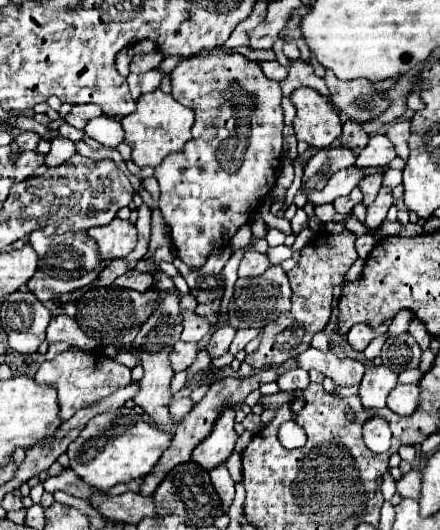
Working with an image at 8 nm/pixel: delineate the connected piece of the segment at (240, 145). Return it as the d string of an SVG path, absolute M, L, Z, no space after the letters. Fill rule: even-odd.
M226 47L202 49L200 53L182 59L170 73L170 79L172 97L196 113L196 123L192 127L192 139L184 145L184 151L170 153L158 167L154 167L154 177L160 185L158 205L172 231L176 255L186 265L200 267L214 249L228 245L234 233L244 223L250 223L252 213L276 183L284 127L280 107L282 89L278 81L262 75L258 61L250 61Z

